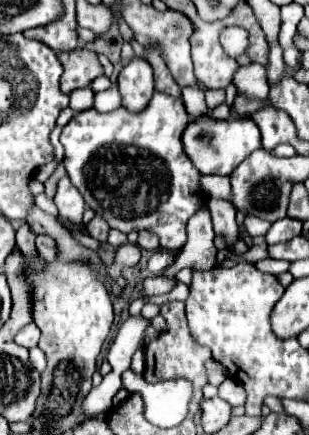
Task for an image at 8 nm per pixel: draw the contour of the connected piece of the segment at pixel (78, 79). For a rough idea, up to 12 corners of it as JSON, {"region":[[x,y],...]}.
{"region":[[73,49],[57,57],[65,69],[61,91],[89,87],[103,67],[93,51]]}

